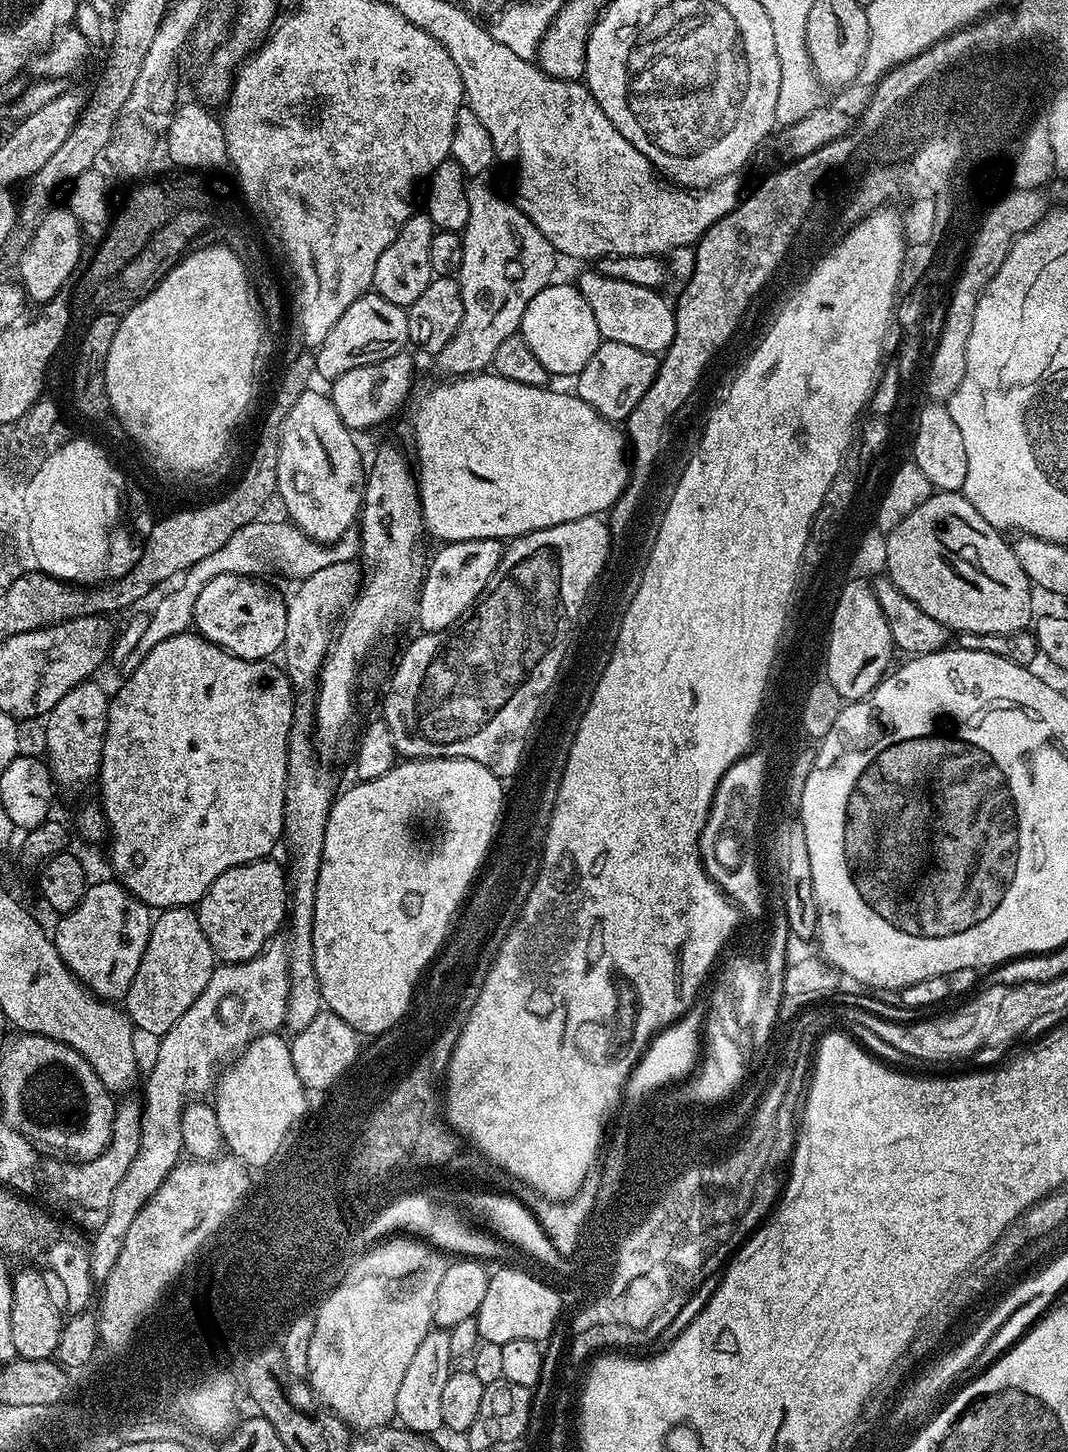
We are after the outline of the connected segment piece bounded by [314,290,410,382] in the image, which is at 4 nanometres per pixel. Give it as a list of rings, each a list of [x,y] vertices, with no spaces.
[[[369,290],[358,302],[347,308],[346,314],[334,322],[330,334],[315,349],[316,376],[325,382],[337,380],[346,370],[390,358],[409,347],[408,314],[405,308],[394,302],[386,302],[375,290]]]

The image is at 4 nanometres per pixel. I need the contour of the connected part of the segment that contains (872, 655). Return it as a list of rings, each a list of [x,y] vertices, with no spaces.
[[[845,579],[836,599],[826,637],[828,683],[848,702],[871,696],[889,671],[892,652],[894,645],[890,638],[890,626],[886,626],[886,614],[882,614],[882,606],[878,606],[878,598],[874,598],[871,583],[867,579]]]

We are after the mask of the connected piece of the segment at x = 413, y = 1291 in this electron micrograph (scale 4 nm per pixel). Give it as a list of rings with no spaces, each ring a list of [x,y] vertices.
[[[397,1234],[357,1255],[348,1265],[348,1273],[317,1306],[312,1322],[314,1334],[310,1338],[306,1383],[320,1404],[340,1417],[349,1429],[368,1434],[393,1423],[398,1386],[422,1338],[433,1331],[434,1298],[438,1298],[438,1282],[442,1282],[442,1274],[446,1274],[448,1266],[445,1253],[428,1247],[422,1240]]]

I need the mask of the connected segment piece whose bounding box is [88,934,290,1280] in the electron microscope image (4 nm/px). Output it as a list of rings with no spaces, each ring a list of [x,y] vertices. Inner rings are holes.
[[[277,934],[271,940],[266,942],[266,946],[254,958],[250,958],[241,964],[225,964],[221,963],[212,972],[210,982],[206,982],[206,990],[202,990],[202,994],[198,994],[198,1002],[194,1002],[194,1006],[190,1006],[190,1010],[186,1010],[186,1014],[182,1014],[182,1018],[178,1018],[178,1022],[174,1022],[174,1026],[170,1026],[170,1030],[166,1030],[164,1036],[159,1037],[156,1048],[156,1061],[152,1064],[152,1073],[148,1076],[148,1081],[144,1084],[144,1096],[142,1095],[142,1113],[140,1121],[142,1122],[142,1134],[140,1135],[140,1149],[138,1154],[134,1154],[134,1162],[130,1162],[130,1170],[126,1170],[126,1178],[122,1178],[122,1182],[118,1182],[118,1186],[114,1190],[114,1198],[110,1202],[110,1210],[106,1222],[102,1222],[100,1228],[95,1229],[96,1236],[90,1243],[88,1248],[88,1257],[90,1258],[90,1268],[96,1268],[96,1274],[92,1278],[95,1280],[97,1276],[107,1278],[110,1270],[114,1270],[114,1262],[118,1262],[118,1250],[122,1250],[122,1242],[126,1238],[126,1230],[130,1230],[130,1222],[134,1222],[134,1218],[138,1214],[138,1210],[142,1210],[147,1204],[148,1200],[158,1190],[158,1186],[162,1186],[162,1182],[168,1177],[173,1168],[182,1160],[182,1149],[184,1143],[182,1142],[182,1130],[180,1129],[180,1119],[184,1113],[184,1107],[187,1104],[199,1101],[201,1098],[213,1091],[216,1087],[217,1079],[225,1067],[226,1062],[240,1055],[241,1052],[247,1048],[250,1042],[254,1042],[260,1036],[265,1036],[268,1032],[279,1033],[284,1028],[284,1018],[286,1016],[286,1002],[288,1001],[288,991],[290,990],[290,978],[288,977],[288,942],[283,935]]]

